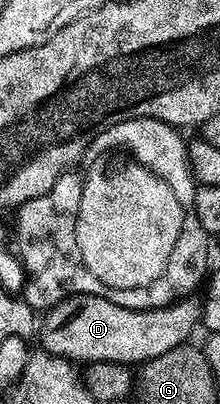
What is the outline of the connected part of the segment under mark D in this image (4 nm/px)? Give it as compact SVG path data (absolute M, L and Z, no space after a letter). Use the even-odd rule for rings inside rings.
M199 296L177 297L166 306L155 309L127 309L105 297L66 297L59 305L47 310L42 321L43 348L71 362L122 361L143 363L158 355L166 355L174 347L185 344L201 324L204 303Z

